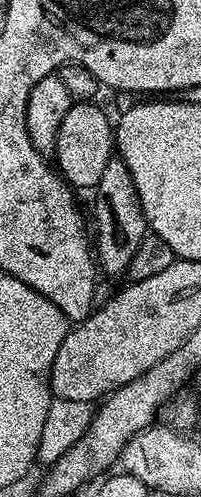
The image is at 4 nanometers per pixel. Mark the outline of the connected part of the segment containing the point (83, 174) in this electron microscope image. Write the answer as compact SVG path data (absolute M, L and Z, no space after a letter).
M74 102L60 122L60 134L56 134L56 146L52 153L53 163L63 181L75 190L97 189L108 162L115 155L116 141L112 120L106 117L98 102Z

